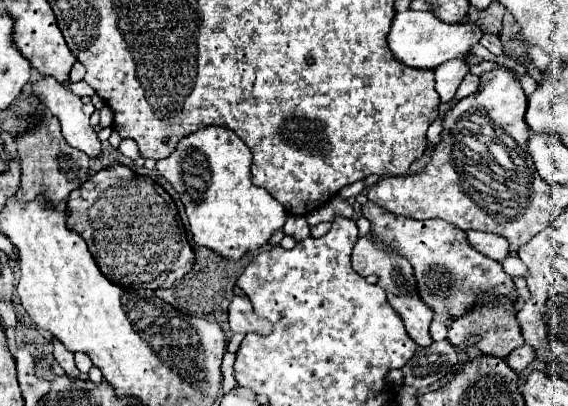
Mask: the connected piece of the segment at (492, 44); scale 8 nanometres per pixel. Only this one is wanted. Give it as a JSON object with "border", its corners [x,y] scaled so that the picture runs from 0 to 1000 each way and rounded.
{"border":[[[852,84],[847,94],[845,108],[857,118],[864,131],[873,138],[889,138],[891,133],[884,126],[884,106],[877,89],[868,84]]]}

